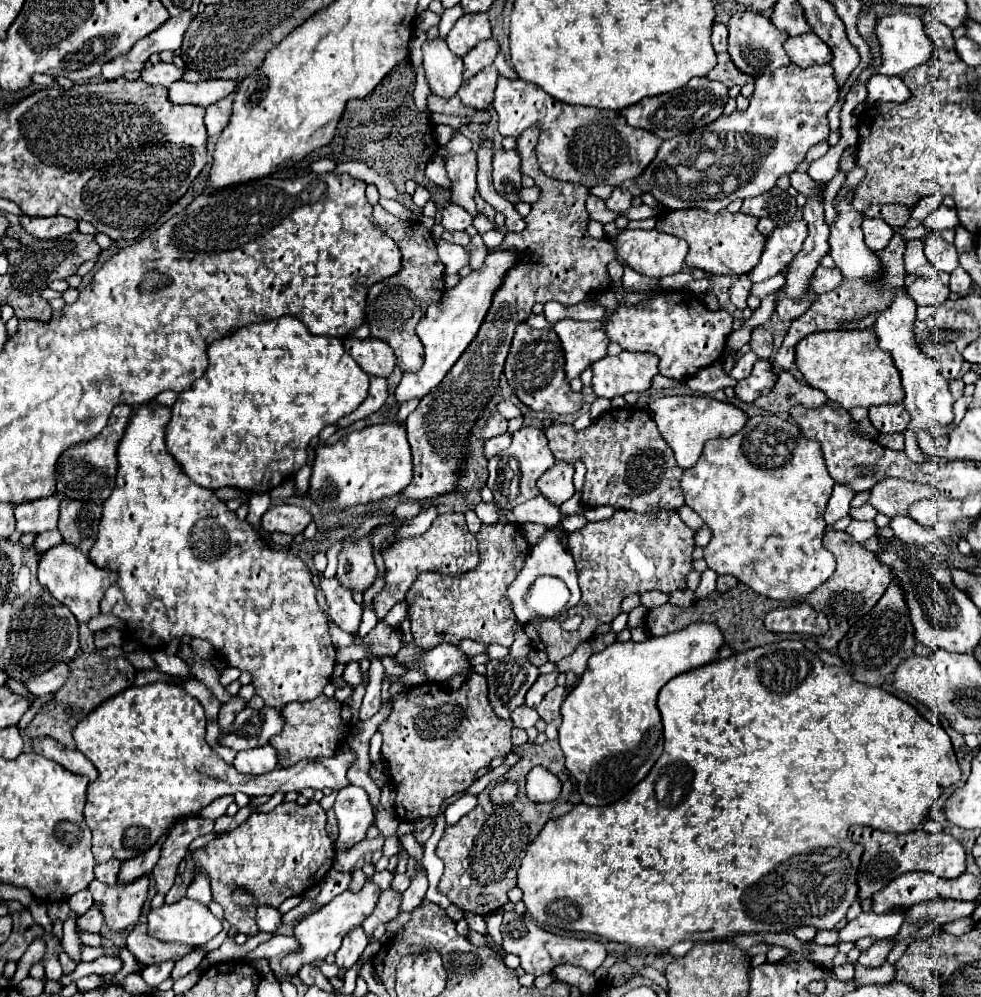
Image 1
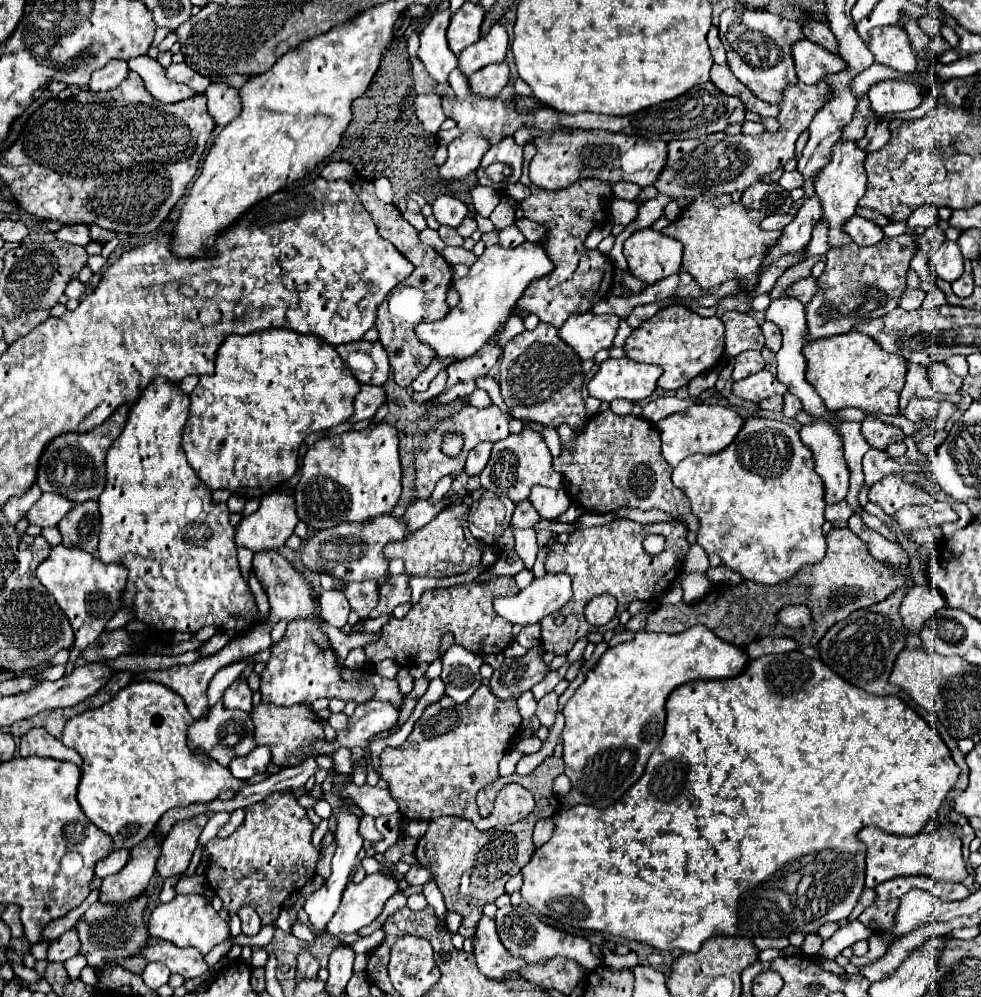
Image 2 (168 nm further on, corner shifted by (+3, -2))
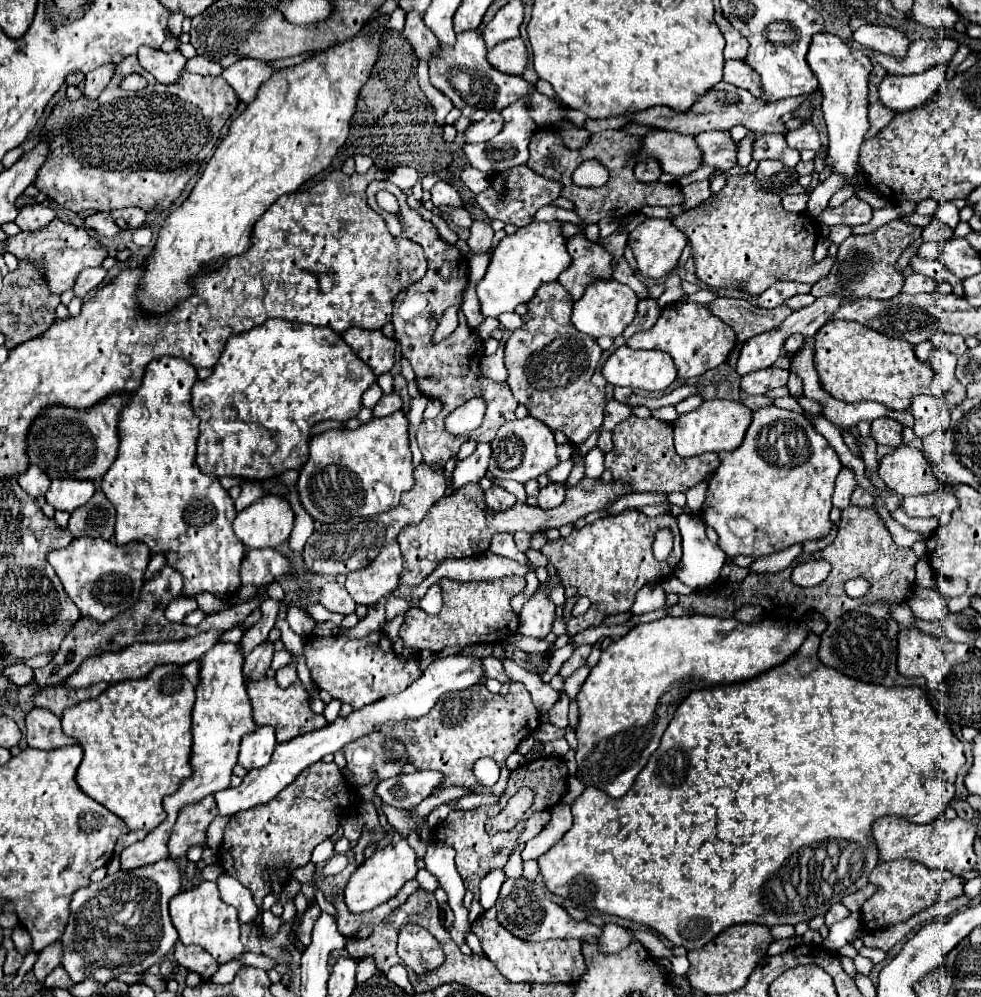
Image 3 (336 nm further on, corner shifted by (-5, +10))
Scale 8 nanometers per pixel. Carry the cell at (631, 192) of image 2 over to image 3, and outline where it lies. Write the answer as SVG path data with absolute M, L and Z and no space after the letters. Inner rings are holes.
M647 158L643 160L641 164L635 166L635 176L641 180L641 182L653 182L653 180L659 180L661 176L661 166L655 158Z

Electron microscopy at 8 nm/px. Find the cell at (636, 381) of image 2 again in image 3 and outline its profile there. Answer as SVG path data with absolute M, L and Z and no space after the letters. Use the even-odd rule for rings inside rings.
M619 346L603 364L601 374L611 386L661 392L677 378L673 358L661 350L633 350Z

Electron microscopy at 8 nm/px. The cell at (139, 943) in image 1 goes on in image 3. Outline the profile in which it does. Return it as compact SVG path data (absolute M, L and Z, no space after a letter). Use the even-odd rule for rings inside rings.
M181 942L175 944L175 960L185 970L199 974L203 980L209 980L219 968L217 960L213 960L209 952L201 950L201 946L181 946Z

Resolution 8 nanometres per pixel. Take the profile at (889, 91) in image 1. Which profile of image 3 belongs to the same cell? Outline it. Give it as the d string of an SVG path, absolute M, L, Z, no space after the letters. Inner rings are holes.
M943 62L911 76L885 76L879 84L879 102L893 112L919 108L939 90L947 68L949 62Z

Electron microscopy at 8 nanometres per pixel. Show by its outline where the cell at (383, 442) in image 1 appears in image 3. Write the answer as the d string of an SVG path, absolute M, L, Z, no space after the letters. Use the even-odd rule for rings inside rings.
M399 410L385 418L373 418L369 424L361 424L357 430L327 430L317 434L309 442L311 454L307 464L299 472L297 492L303 508L321 524L331 524L339 516L375 516L397 506L403 492L413 486L413 460L407 438L407 418Z

